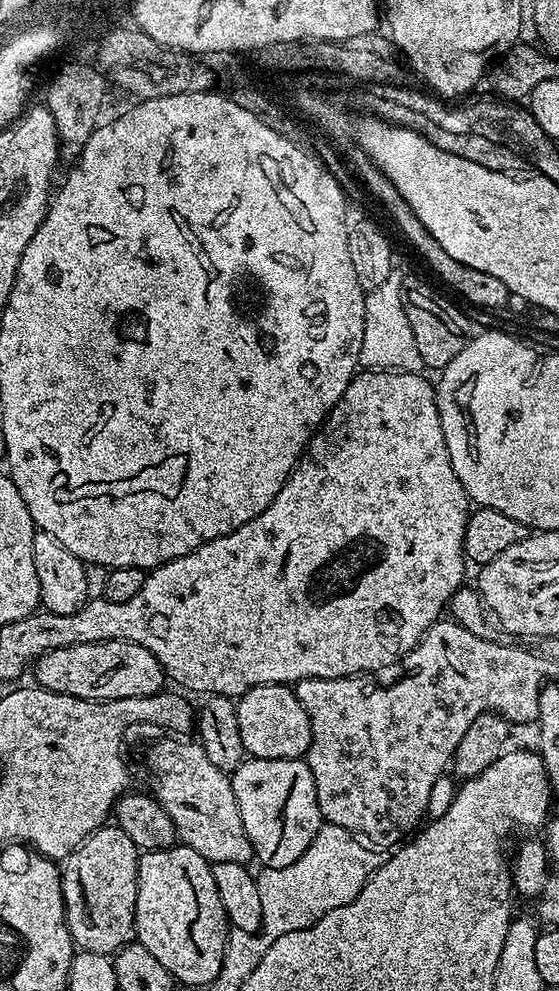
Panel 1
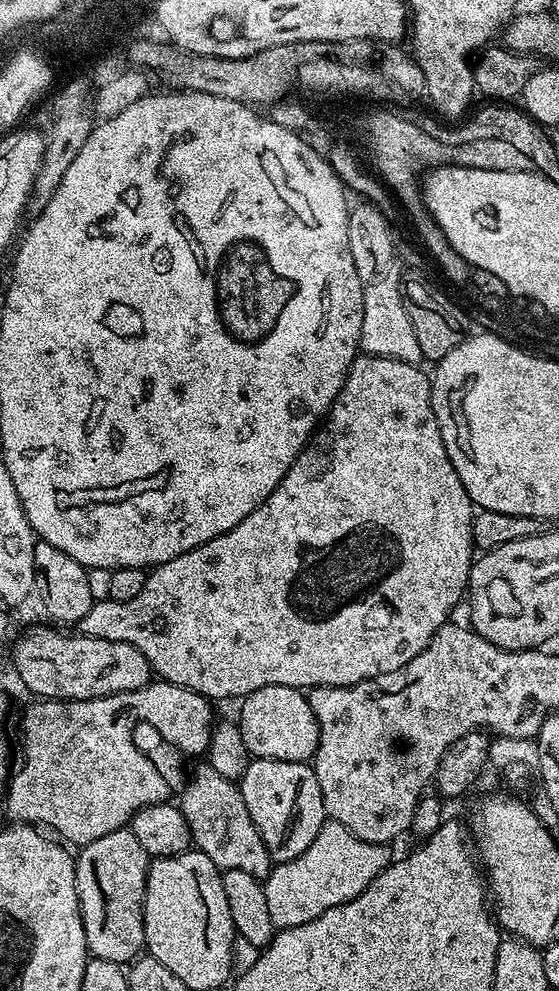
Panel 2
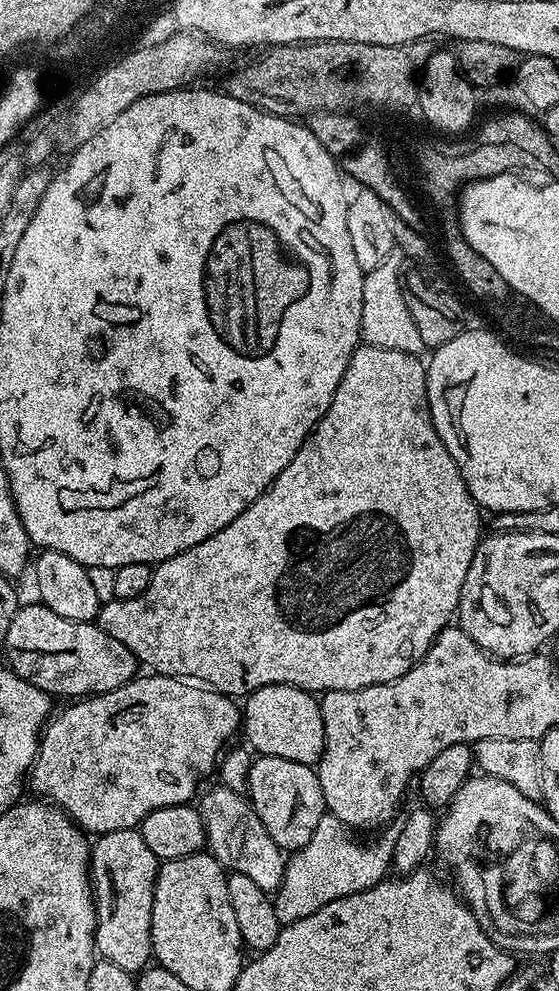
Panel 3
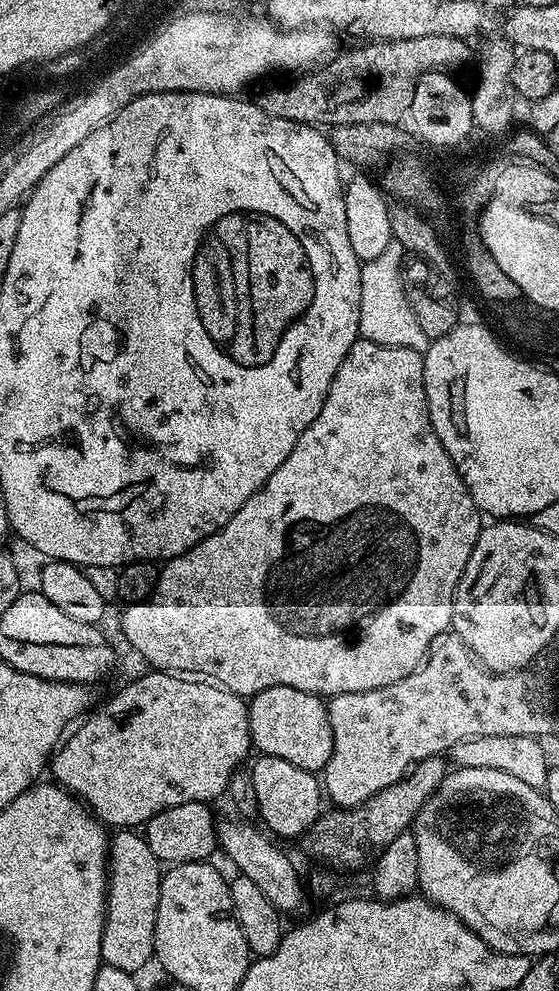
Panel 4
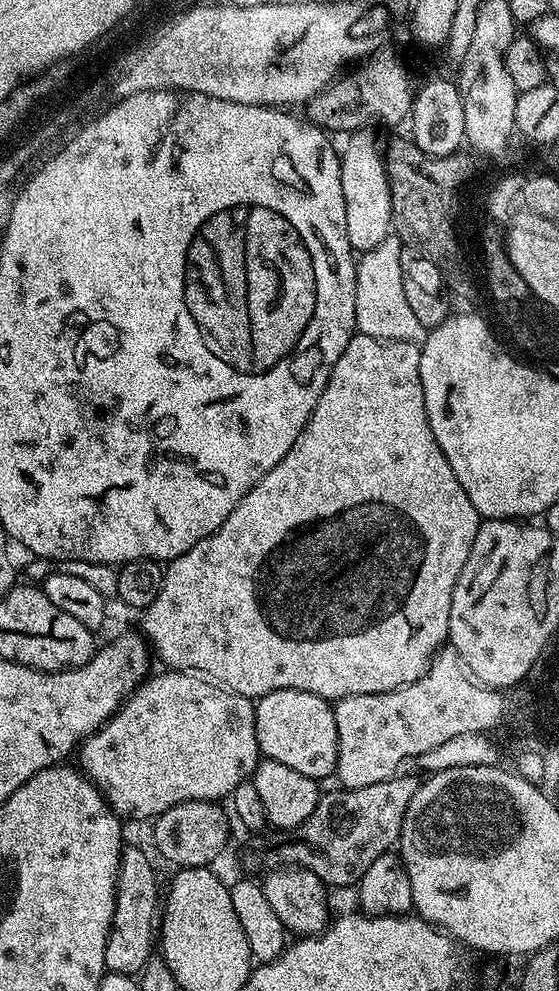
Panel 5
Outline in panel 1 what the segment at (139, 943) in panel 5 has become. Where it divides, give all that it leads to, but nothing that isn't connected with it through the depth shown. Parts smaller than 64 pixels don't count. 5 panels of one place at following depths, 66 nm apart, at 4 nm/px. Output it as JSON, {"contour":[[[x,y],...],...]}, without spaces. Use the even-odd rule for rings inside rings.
{"contour":[[[115,826],[97,830],[62,868],[64,912],[73,945],[81,952],[113,954],[136,940],[136,899],[142,852]]]}

